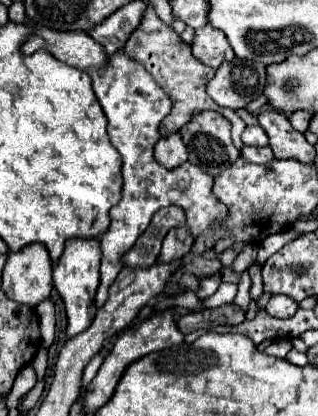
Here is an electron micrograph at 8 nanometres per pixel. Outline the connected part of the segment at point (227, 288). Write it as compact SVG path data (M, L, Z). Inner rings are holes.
M221 283L214 295L201 299L205 309L212 309L224 304L230 304L237 294L237 285L233 283Z

